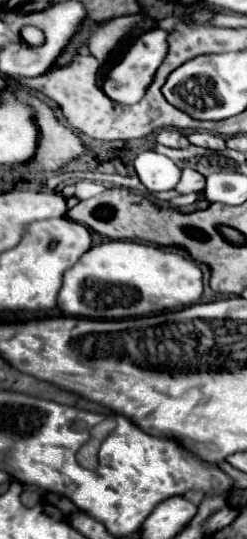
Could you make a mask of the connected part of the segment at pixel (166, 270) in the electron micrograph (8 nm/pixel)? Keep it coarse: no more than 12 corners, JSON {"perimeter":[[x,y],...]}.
{"perimeter":[[108,241],[64,273],[68,317],[126,319],[198,303],[190,257]]}

